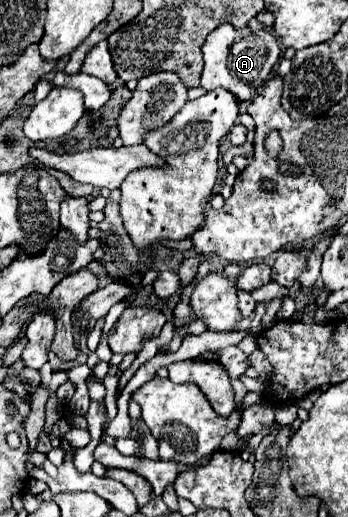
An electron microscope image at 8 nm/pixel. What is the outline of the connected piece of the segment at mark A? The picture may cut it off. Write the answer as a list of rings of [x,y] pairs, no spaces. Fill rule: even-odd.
[[[221,24],[219,28],[215,28],[205,44],[203,44],[203,60],[205,60],[205,68],[203,68],[203,74],[201,74],[201,86],[205,90],[215,90],[217,86],[221,88],[227,88],[229,92],[233,92],[241,102],[245,100],[251,100],[253,98],[253,92],[257,96],[257,90],[261,88],[261,84],[269,78],[271,70],[275,68],[275,64],[281,60],[281,48],[279,48],[279,42],[277,38],[269,32],[269,30],[259,30],[259,32],[253,32],[249,28],[235,28],[233,24]]]

